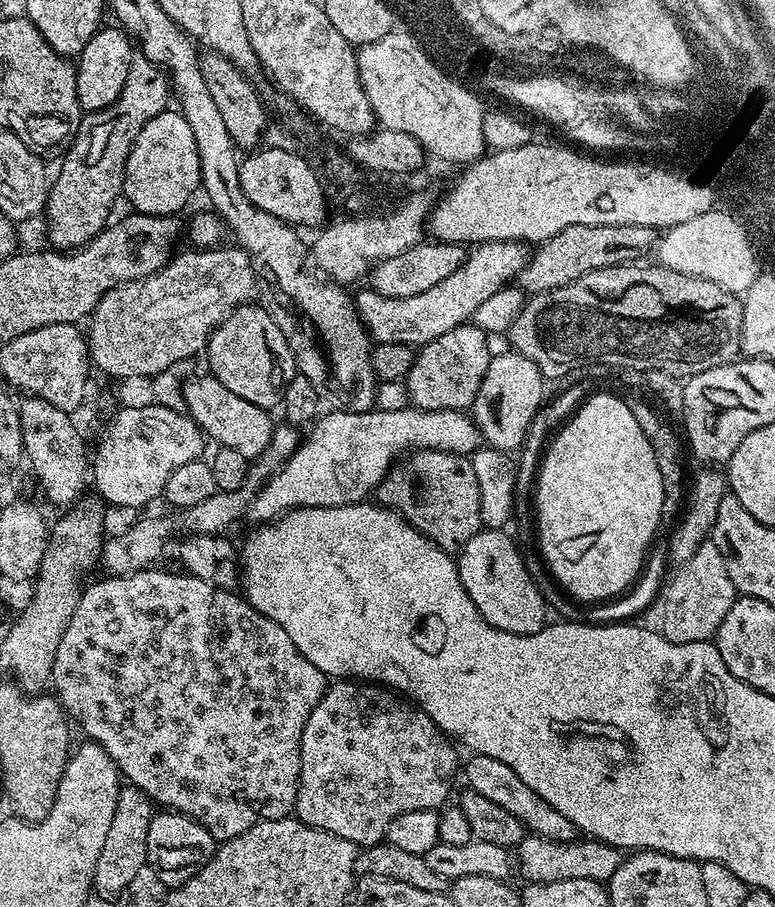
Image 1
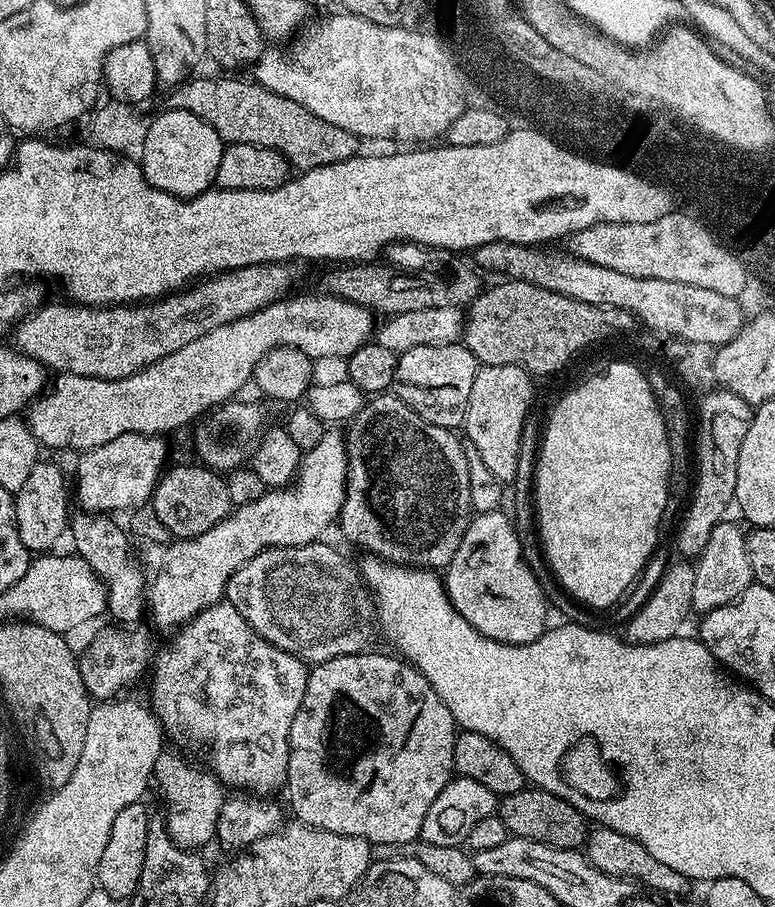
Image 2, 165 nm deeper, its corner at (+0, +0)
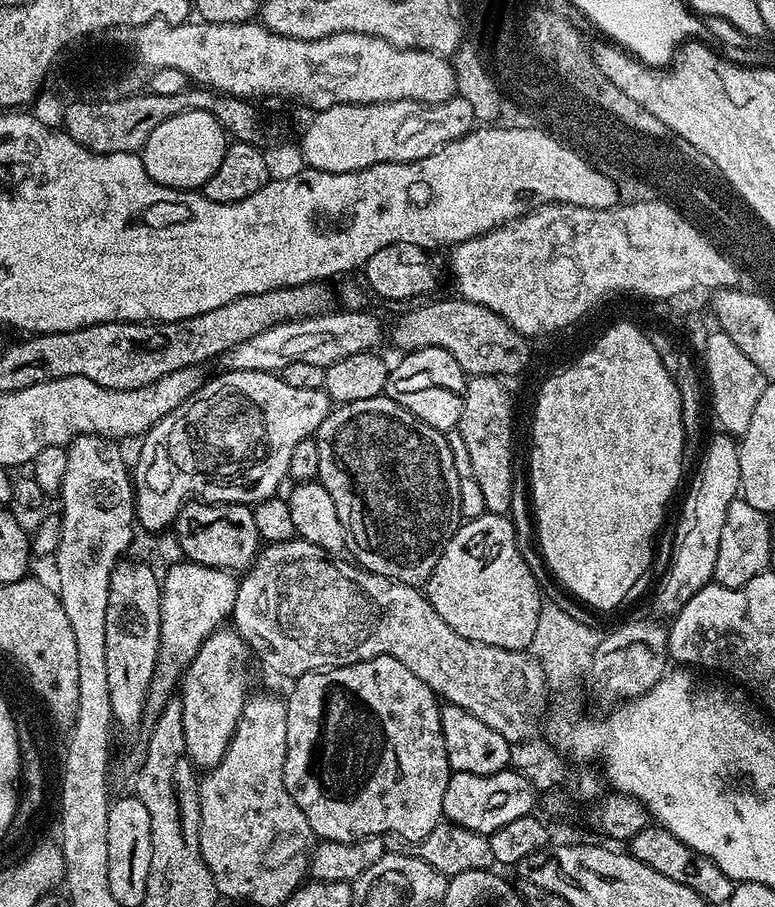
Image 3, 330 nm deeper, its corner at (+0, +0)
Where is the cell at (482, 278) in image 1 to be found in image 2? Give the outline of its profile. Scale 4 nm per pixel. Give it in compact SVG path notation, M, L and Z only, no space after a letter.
M293 295L291 298L276 300L254 314L238 318L226 326L218 326L210 330L210 334L202 334L202 338L194 338L194 342L182 346L182 350L174 350L174 354L166 354L166 358L147 364L141 372L135 372L126 378L107 380L61 372L27 409L28 428L34 434L36 441L45 449L73 448L76 454L102 446L103 443L111 442L127 432L147 436L169 434L168 432L182 427L183 424L191 425L199 421L205 414L211 413L212 409L219 408L221 404L226 404L233 399L239 393L236 391L247 380L249 383L253 379L256 363L270 350L275 348L302 350L302 354L312 357L313 361L320 362L320 360L332 360L335 356L347 358L350 354L354 354L354 350L358 350L373 339L374 316L363 304L356 304L353 300L343 300L337 296L319 295Z

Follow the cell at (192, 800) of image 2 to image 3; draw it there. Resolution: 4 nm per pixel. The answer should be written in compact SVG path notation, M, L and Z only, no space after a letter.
M221 626L204 639L202 646L194 654L192 661L184 670L183 677L178 685L178 699L182 706L182 734L186 734L186 750L193 765L197 769L207 770L218 766L222 760L222 754L230 746L230 738L240 721L240 715L244 713L244 705L249 699L248 692L248 655L250 649L248 643L235 630L228 626Z

